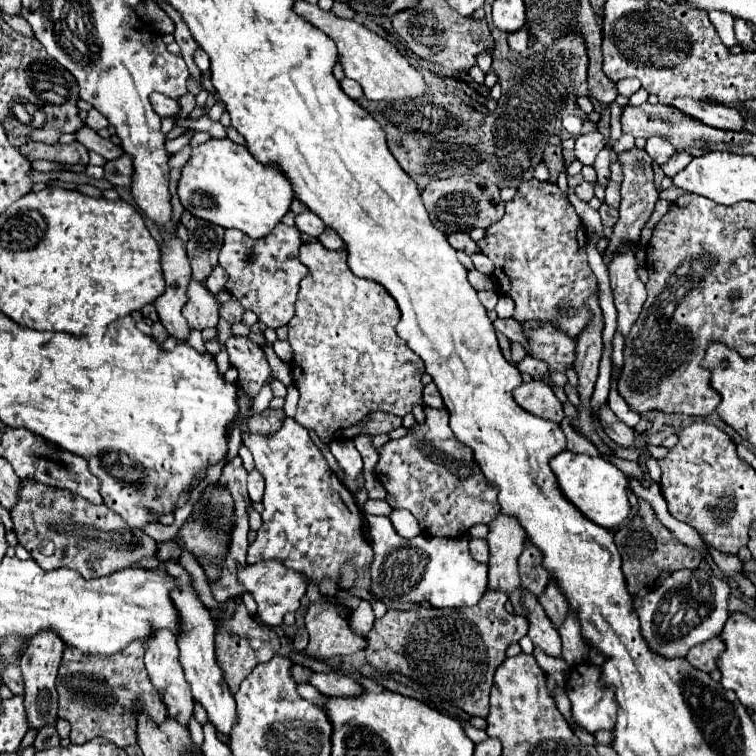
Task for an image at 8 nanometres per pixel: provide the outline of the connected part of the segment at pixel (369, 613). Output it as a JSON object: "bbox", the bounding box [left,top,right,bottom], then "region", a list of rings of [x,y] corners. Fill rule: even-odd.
{"bbox":[349,599,373,635],"region":[[[361,599],[359,607],[353,611],[351,615],[351,621],[349,621],[351,629],[359,635],[367,635],[373,627],[373,607],[371,607],[371,601],[369,599]]]}

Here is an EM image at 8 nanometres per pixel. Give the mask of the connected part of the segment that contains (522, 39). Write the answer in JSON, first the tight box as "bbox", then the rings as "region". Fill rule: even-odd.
{"bbox":[507,29,529,53],"region":[[[519,29],[517,33],[507,35],[507,43],[509,43],[509,47],[511,47],[513,51],[517,51],[517,53],[521,53],[521,51],[527,49],[527,41],[529,41],[527,29]]]}

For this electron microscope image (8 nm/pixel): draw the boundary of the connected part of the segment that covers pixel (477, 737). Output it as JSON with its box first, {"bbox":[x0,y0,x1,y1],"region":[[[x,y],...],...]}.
{"bbox":[462,722,488,744],"region":[[[468,722],[464,723],[462,727],[463,727],[466,735],[475,744],[478,744],[488,738],[488,735],[487,735],[487,733],[485,733],[485,730],[477,729],[474,726],[472,726],[471,724],[469,724]]]}

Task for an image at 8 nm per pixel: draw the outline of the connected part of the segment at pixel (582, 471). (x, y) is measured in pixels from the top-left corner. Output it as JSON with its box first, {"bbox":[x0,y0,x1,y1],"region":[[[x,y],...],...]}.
{"bbox":[549,451,629,529],"region":[[[563,451],[561,455],[555,455],[549,465],[555,473],[557,487],[567,497],[567,501],[571,501],[595,525],[609,529],[621,525],[629,517],[629,483],[625,473],[617,469],[611,461],[605,461],[603,457],[589,457]]]}

